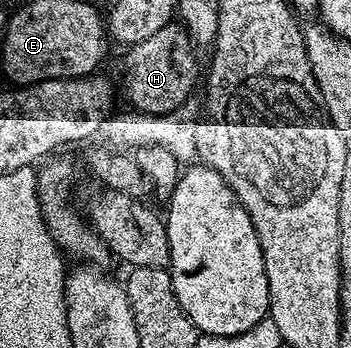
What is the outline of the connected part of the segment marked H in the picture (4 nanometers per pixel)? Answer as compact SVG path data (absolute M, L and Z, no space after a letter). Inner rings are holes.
M182 25L161 28L149 40L141 40L126 51L127 67L123 70L123 90L134 109L144 116L171 116L187 102L195 78L191 75L192 41Z

